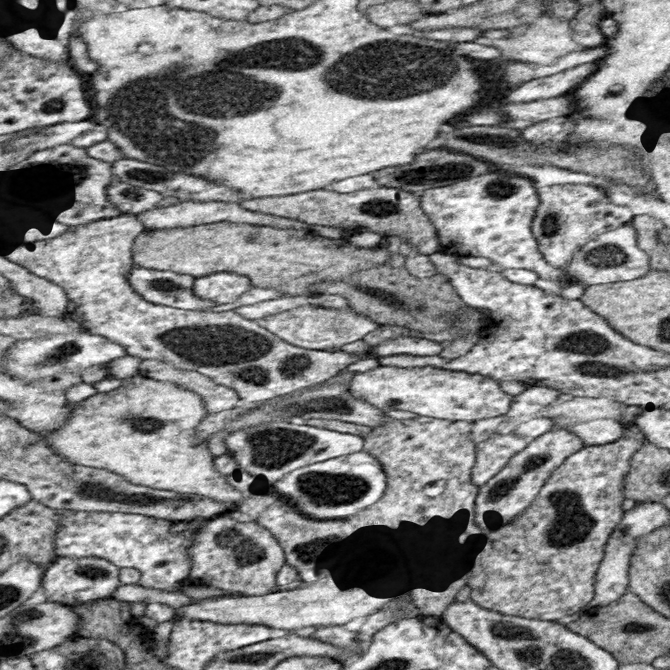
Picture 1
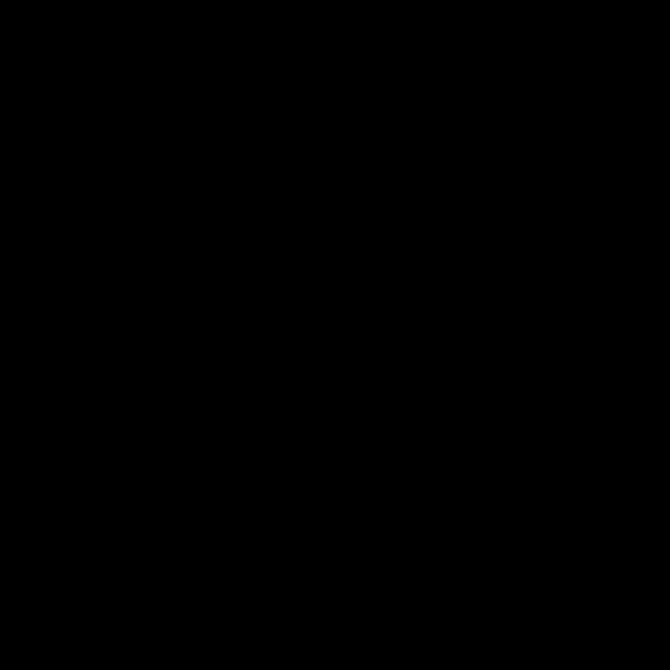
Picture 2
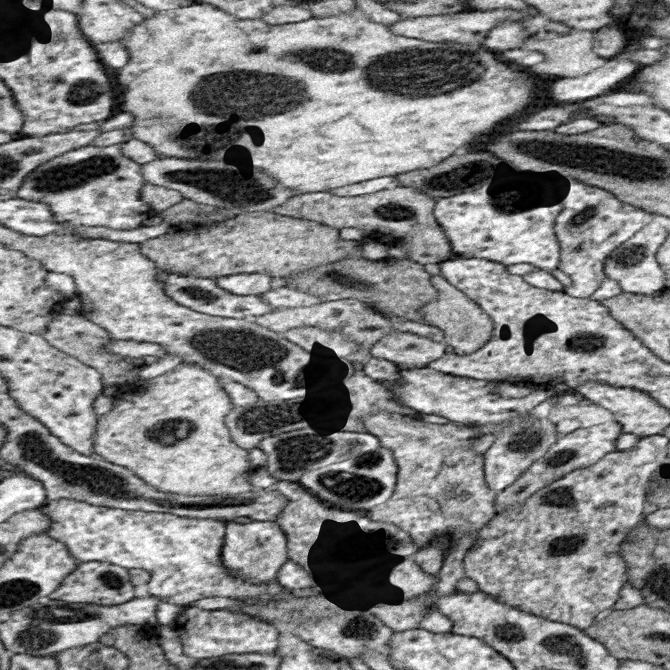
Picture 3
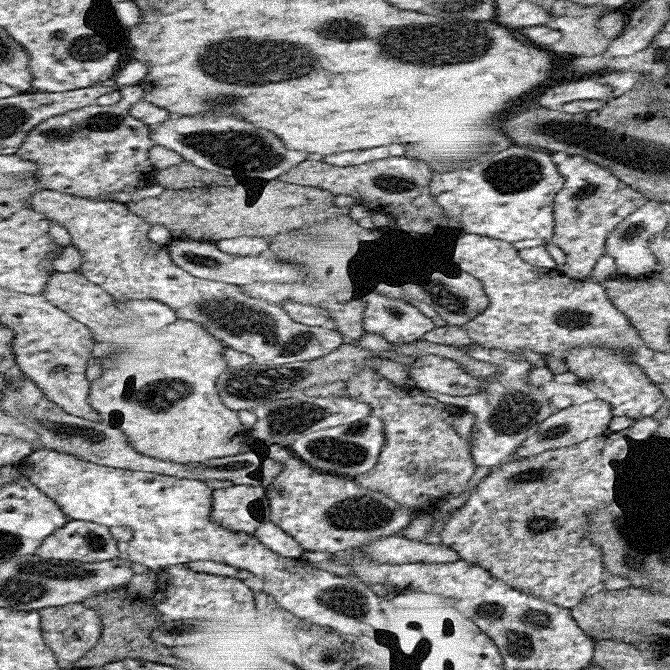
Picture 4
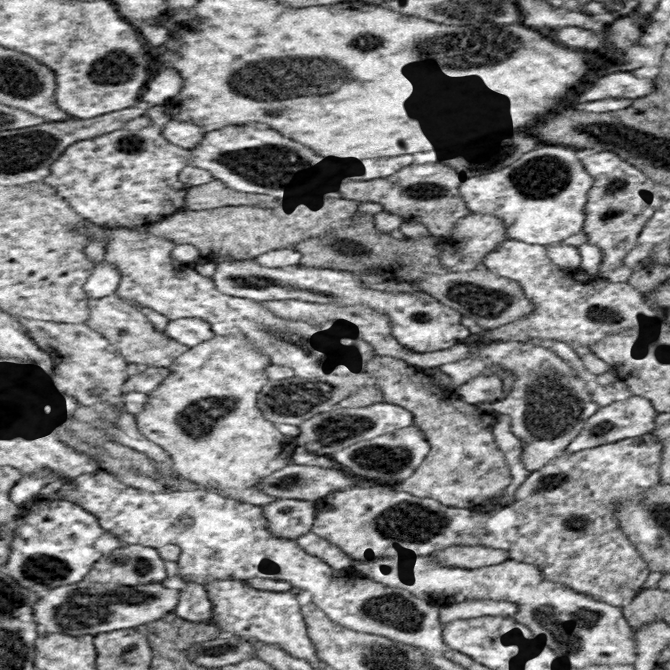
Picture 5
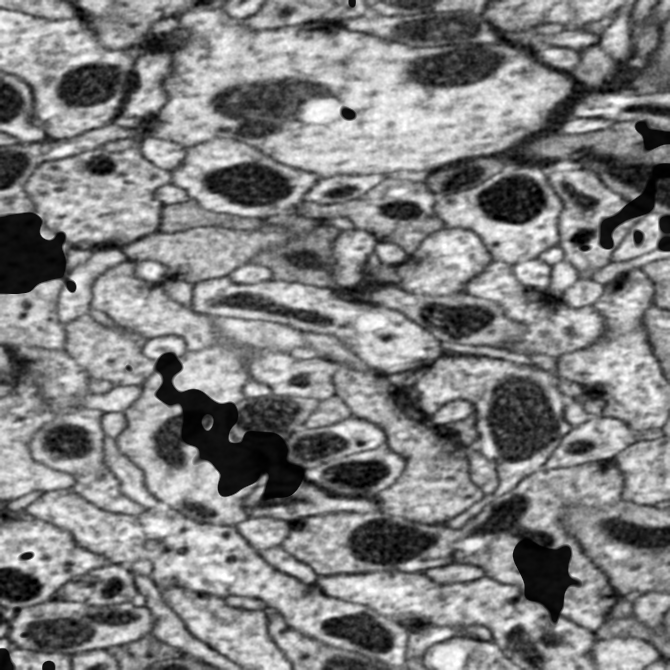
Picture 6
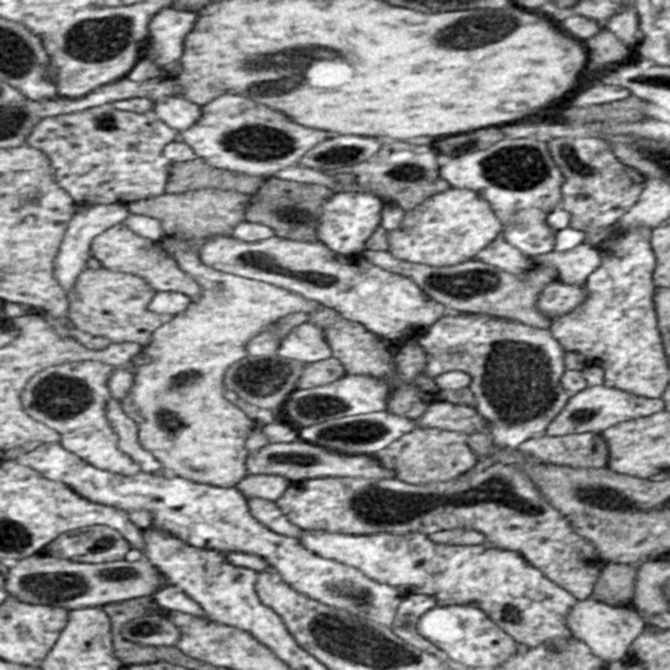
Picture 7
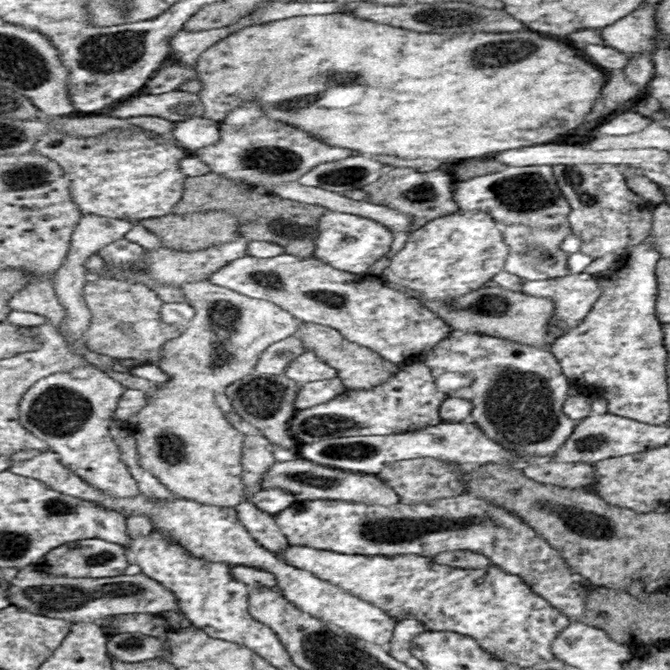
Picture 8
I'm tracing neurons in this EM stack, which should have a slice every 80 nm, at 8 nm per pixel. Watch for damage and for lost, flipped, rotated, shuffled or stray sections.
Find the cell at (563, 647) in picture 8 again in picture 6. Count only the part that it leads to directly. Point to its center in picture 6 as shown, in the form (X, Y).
(619, 661)

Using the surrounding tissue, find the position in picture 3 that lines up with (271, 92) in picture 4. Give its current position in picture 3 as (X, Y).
(268, 126)

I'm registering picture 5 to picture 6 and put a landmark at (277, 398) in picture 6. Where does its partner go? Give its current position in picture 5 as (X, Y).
(305, 378)

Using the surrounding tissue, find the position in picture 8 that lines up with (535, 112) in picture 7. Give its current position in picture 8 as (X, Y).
(545, 139)

